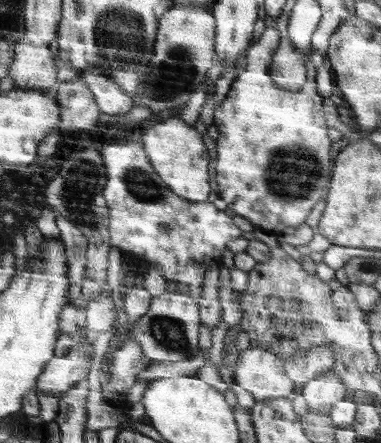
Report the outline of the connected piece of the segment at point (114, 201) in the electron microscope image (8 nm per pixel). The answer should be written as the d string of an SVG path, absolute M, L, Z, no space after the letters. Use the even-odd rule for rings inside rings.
M142 138L122 140L118 144L110 144L103 149L103 161L106 165L108 180L104 186L103 197L109 210L110 244L123 252L133 253L146 261L156 264L163 278L177 285L178 289L186 292L199 306L201 324L210 330L218 328L222 320L222 308L218 302L218 286L220 286L220 266L222 252L233 238L242 236L242 231L234 224L232 217L217 209L212 202L190 202L188 198L180 198L159 172L152 166L151 160L143 146ZM166 224L168 231L162 231L160 226Z

